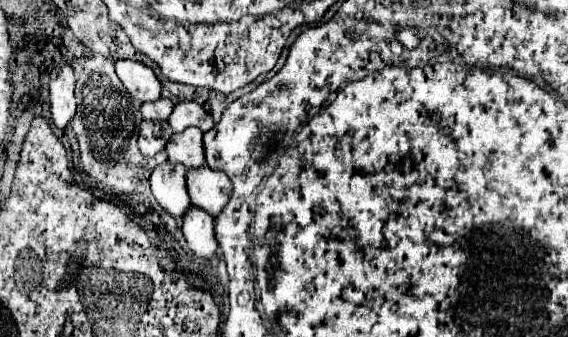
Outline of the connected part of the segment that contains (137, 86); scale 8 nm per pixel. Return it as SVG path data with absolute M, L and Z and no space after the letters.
M119 60L115 62L115 70L123 86L135 100L155 102L161 98L161 82L145 64L135 60Z

